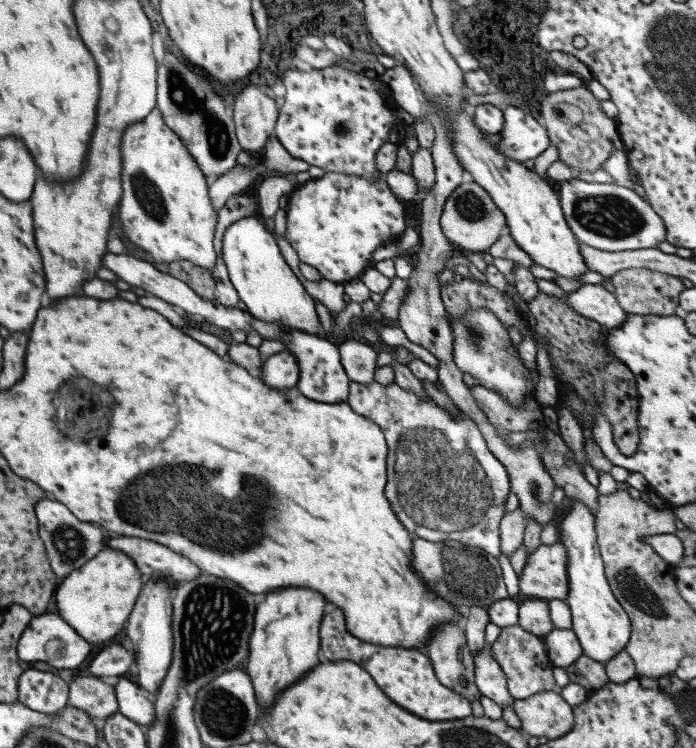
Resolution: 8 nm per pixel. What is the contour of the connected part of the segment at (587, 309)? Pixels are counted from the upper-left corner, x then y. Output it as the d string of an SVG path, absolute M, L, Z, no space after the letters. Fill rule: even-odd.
M583 284L577 292L567 296L567 302L573 310L599 322L607 330L615 330L627 320L627 312L617 304L613 294L599 284Z

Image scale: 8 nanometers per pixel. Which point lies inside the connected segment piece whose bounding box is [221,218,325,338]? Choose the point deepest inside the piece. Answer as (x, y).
(269, 290)

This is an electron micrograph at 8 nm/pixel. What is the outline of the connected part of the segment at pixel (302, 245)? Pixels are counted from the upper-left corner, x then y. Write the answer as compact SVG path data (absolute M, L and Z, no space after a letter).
M323 172L317 180L307 180L305 184L297 184L297 188L287 196L285 208L285 240L297 252L299 260L315 268L323 280L333 282L337 288L345 282L359 280L361 274L369 268L371 258L379 246L389 242L395 236L405 232L405 216L403 202L389 190L389 186L381 180L367 180L359 176L339 174L339 172Z

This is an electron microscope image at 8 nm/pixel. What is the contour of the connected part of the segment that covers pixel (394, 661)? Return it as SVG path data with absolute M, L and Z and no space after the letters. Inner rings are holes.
M335 608L327 614L323 614L323 620L319 624L319 652L323 660L351 660L359 662L363 670L375 680L375 684L397 704L409 710L411 714L431 720L431 722L453 722L463 720L471 716L471 706L465 698L459 698L455 692L447 690L443 684L439 684L431 662L423 652L417 650L405 650L405 648L385 648L385 646L373 646L367 642L359 642L357 638L351 638L345 630L343 614Z

